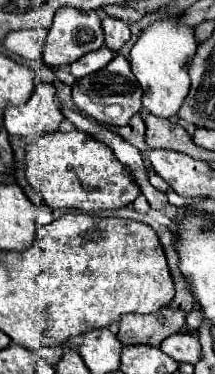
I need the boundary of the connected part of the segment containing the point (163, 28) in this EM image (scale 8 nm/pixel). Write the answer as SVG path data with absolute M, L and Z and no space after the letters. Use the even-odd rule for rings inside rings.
M176 16L158 20L150 24L146 30L142 30L138 42L134 44L130 52L130 66L140 82L144 94L142 94L142 106L152 112L158 118L172 120L178 116L178 110L188 94L190 78L188 78L188 62L192 54L196 52L196 40L192 34L192 28L176 24Z

